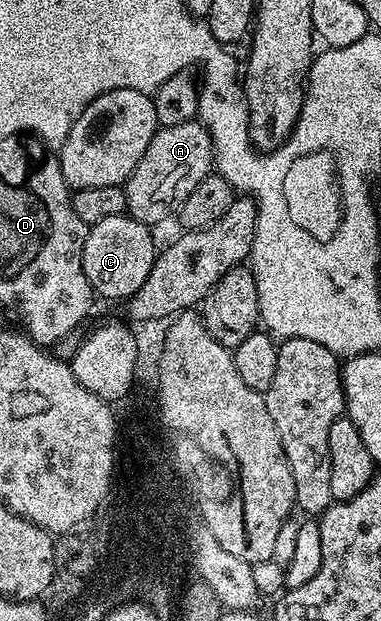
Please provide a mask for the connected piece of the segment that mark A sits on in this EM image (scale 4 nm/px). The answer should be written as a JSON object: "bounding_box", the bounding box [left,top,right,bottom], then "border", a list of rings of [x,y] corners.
{"bounding_box":[123,120,214,226],"border":[[[199,120],[183,122],[178,126],[158,127],[147,150],[143,152],[139,165],[135,166],[123,185],[128,215],[150,226],[174,215],[195,186],[212,173],[214,164],[213,143],[209,131]]]}

